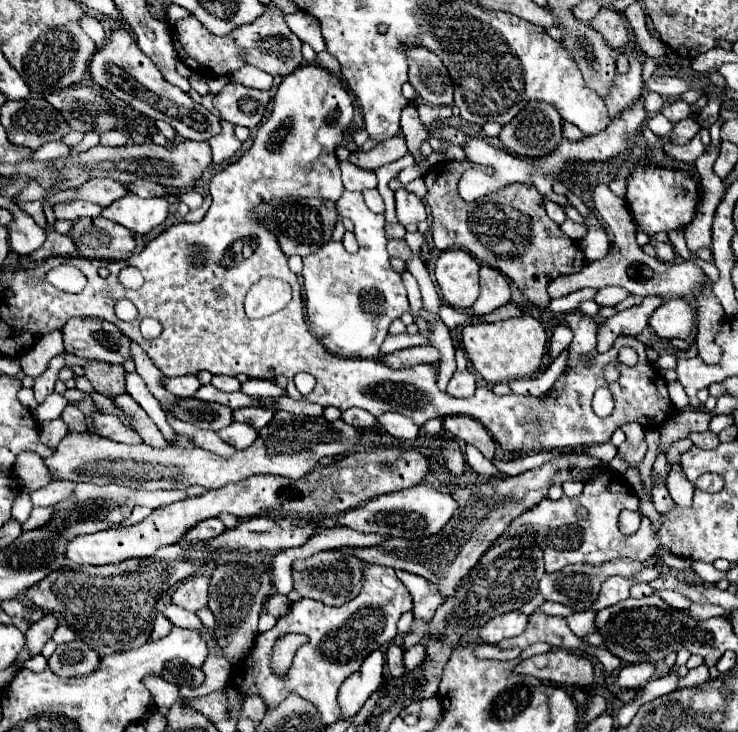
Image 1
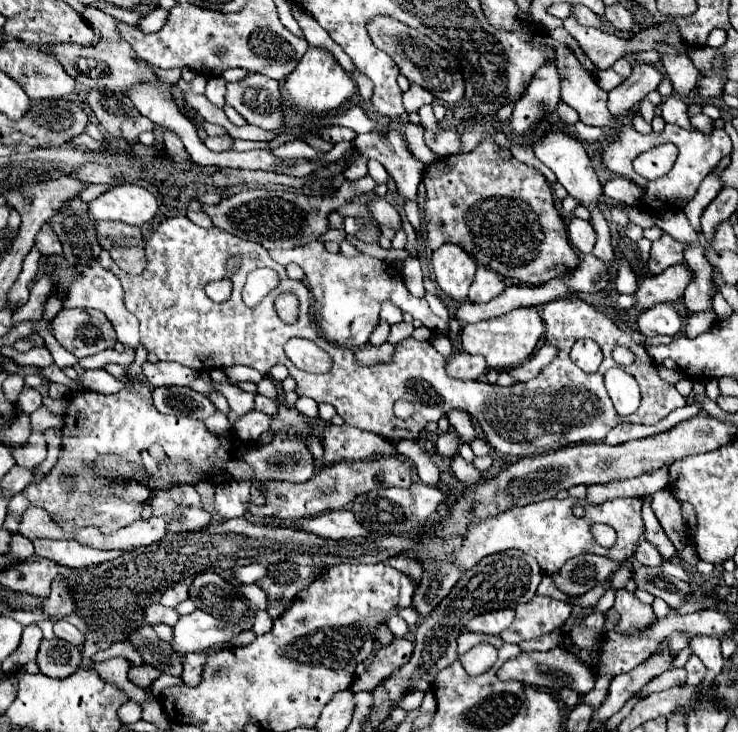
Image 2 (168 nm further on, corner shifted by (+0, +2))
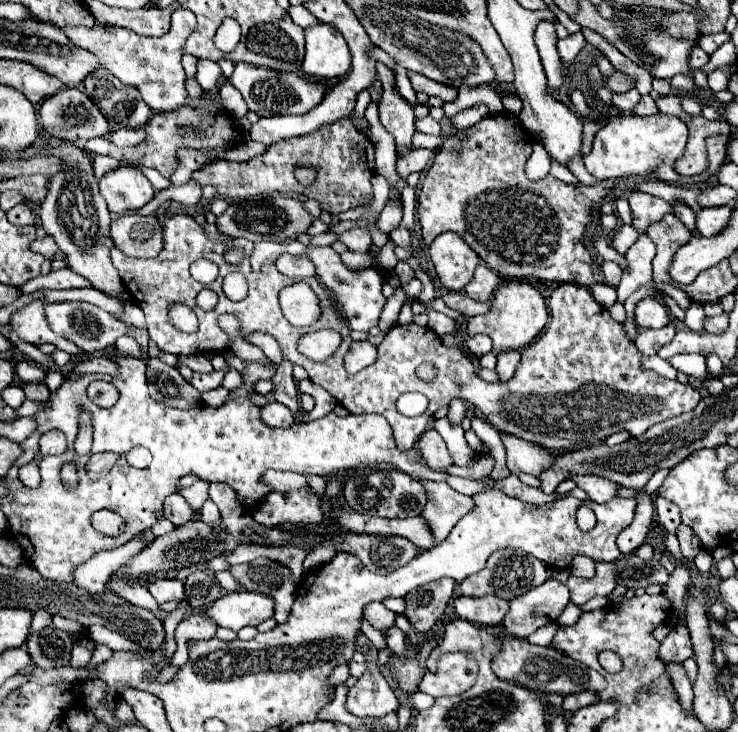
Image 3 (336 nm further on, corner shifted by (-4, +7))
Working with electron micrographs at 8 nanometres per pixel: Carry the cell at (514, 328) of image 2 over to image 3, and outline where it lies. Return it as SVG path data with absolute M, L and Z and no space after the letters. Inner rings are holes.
M503 282L493 294L493 308L487 314L473 316L467 322L467 332L469 336L475 334L487 334L493 340L493 352L501 350L519 350L525 348L533 338L543 330L548 322L549 313L547 305L541 292L533 288L529 282Z

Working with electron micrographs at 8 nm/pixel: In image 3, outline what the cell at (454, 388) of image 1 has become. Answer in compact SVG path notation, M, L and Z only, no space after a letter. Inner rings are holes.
M483 334L469 336L469 338L465 340L465 344L467 344L469 352L473 354L473 358L481 358L483 354L491 352L491 340L489 340L489 336L483 336Z

